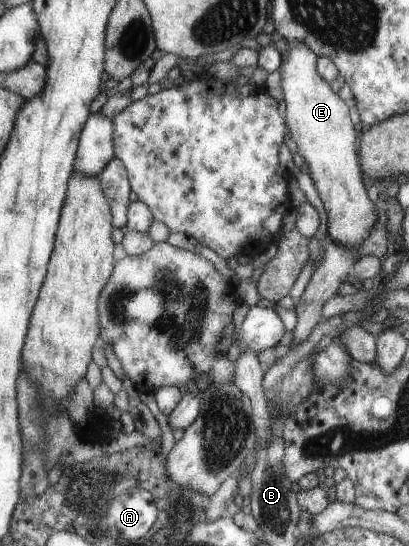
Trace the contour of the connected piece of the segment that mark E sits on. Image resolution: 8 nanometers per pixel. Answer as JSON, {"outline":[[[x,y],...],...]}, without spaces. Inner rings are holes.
{"outline":[[[285,40],[287,54],[281,56],[280,75],[285,123],[297,153],[309,167],[309,177],[327,215],[326,235],[347,248],[359,246],[371,232],[377,214],[367,198],[360,164],[357,164],[357,138],[349,120],[347,104],[329,88],[316,72],[317,56],[305,42]]]}

